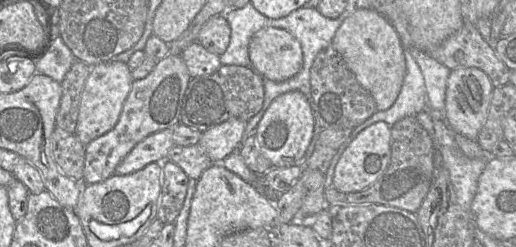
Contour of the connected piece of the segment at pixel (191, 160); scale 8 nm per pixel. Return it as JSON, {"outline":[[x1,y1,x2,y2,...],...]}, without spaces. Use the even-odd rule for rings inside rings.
{"outline":[[198,144,189,146,173,146,166,160,179,165,191,178,198,180,202,173,213,164,205,150]]}

